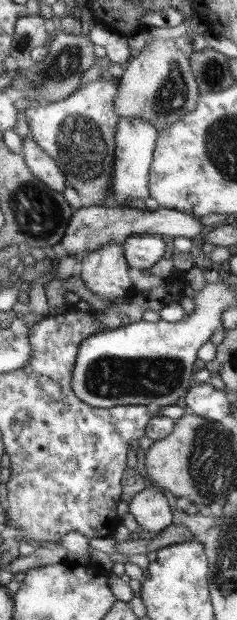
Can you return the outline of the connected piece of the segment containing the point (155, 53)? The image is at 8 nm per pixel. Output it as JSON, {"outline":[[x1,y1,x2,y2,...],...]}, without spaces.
{"outline":[[158,28,151,30,153,31,153,36,148,45,140,51,137,57,124,65,124,75,120,78,120,85,117,87,118,95,115,96,113,102,114,111,118,117,139,117,153,125,160,132,192,113,194,108,197,107,201,91,189,64,188,53,180,51,175,44,176,41,169,39,167,33,163,35,163,31]]}

